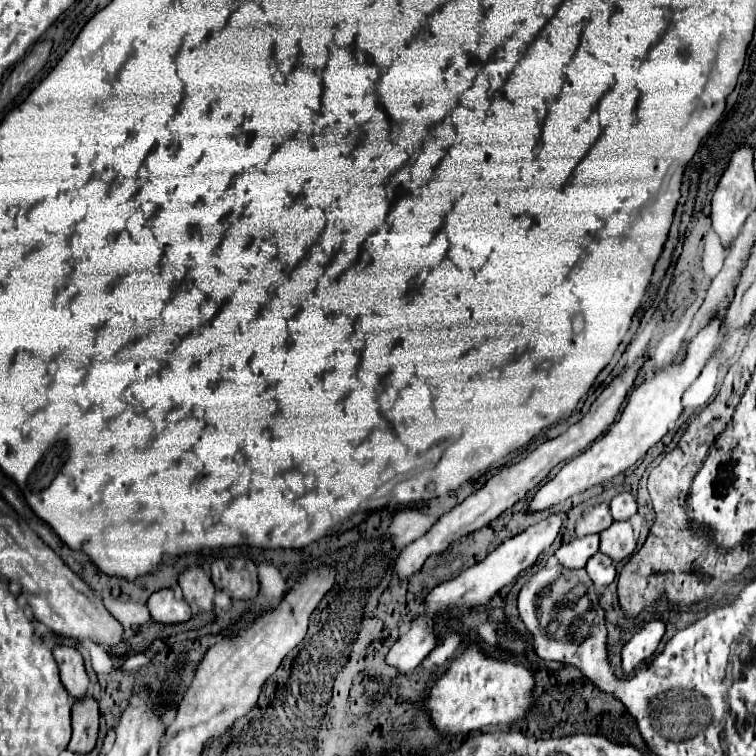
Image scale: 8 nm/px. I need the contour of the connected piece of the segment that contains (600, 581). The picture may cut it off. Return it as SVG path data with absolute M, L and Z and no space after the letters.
M596 553L588 563L586 563L586 571L592 579L592 583L596 587L604 587L610 585L616 577L616 567L614 561L610 557L606 557L604 553Z

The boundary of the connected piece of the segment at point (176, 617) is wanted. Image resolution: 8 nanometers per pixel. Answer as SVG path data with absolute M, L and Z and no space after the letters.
M160 589L148 599L148 609L158 623L182 623L190 619L190 605L180 599L174 589Z

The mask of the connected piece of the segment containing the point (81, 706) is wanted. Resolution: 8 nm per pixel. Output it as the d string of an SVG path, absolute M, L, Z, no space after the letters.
M80 699L72 703L72 739L68 749L74 753L88 753L96 745L100 713L96 699Z

